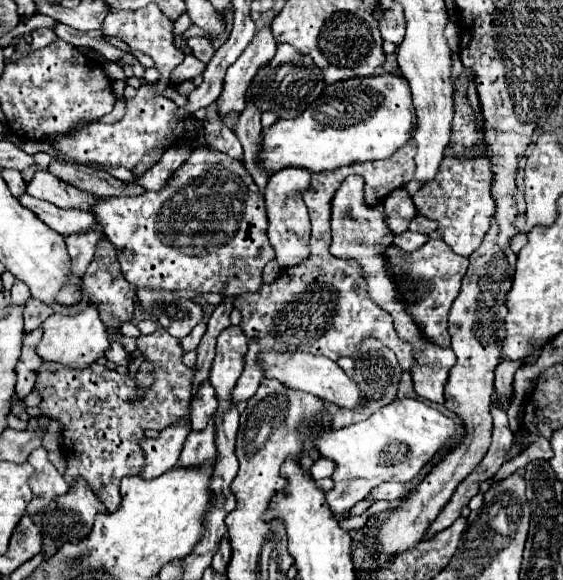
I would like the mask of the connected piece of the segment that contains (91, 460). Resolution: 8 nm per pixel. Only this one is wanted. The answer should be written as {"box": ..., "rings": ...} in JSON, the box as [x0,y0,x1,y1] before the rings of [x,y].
{"box":[33,327,197,513],"rings":[[[161,327],[151,335],[139,335],[135,341],[143,359],[153,365],[153,383],[143,395],[139,395],[135,375],[121,375],[99,363],[85,369],[49,365],[49,369],[37,371],[33,389],[41,395],[41,415],[59,421],[63,425],[63,435],[69,435],[69,455],[63,455],[67,459],[67,471],[63,477],[69,485],[85,479],[109,513],[121,507],[123,497],[119,481],[127,475],[139,475],[145,467],[145,455],[141,449],[145,431],[163,429],[189,413],[193,377],[197,371],[195,367],[183,365],[185,351],[181,343]]]}

